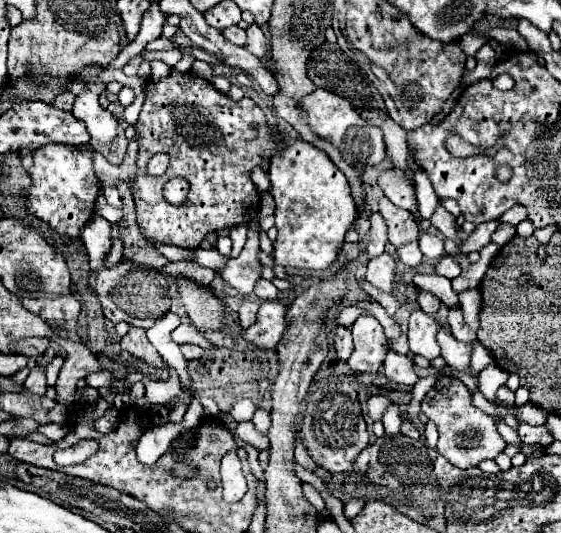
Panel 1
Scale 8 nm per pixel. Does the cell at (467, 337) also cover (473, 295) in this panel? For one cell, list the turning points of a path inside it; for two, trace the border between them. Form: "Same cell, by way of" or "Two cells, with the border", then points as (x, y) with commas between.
Two cells, with the border (460, 307), (463, 311), (465, 322), (472, 328), (472, 331), (476, 331)

